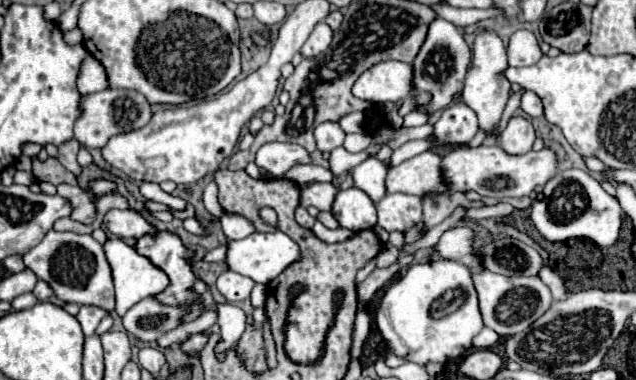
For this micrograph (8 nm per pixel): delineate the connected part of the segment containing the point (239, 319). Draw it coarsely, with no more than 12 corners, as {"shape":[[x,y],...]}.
{"shape":[[217,304],[221,338],[215,356],[227,350],[241,338],[247,320],[241,308]]}

